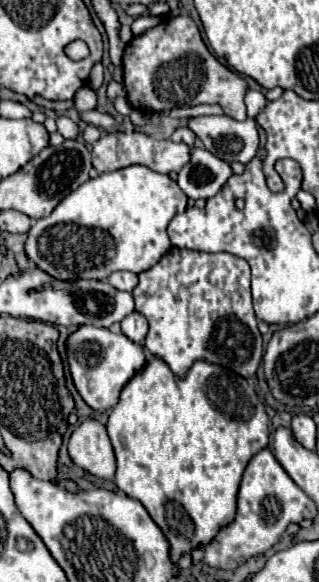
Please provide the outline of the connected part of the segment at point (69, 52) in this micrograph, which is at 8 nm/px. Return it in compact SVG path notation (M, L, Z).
M76 40L68 44L64 51L69 58L72 58L72 60L81 60L89 55L88 47L85 45L85 42L81 40Z

